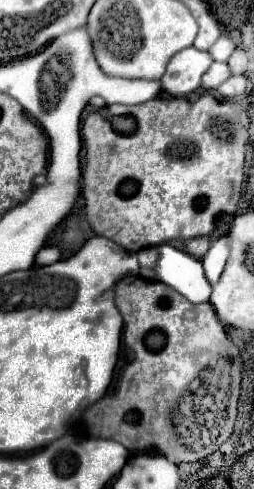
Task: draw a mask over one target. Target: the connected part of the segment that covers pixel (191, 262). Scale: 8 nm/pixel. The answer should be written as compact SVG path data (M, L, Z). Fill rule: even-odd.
M163 244L159 246L159 260L155 272L163 284L183 294L189 302L199 304L209 300L211 286L207 282L203 262L197 260L195 256L175 246Z

